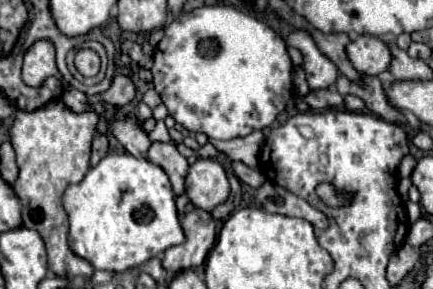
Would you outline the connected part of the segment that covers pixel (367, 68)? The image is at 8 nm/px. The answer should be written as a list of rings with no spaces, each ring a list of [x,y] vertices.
[[[359,36],[347,44],[347,56],[357,72],[377,76],[385,72],[391,64],[391,52],[385,42],[375,36]]]

